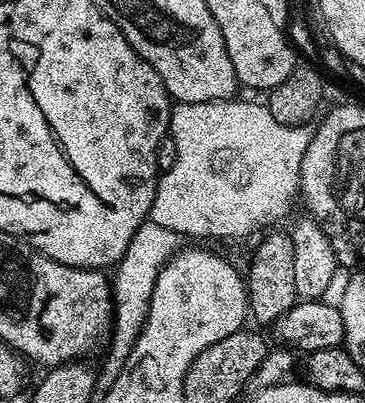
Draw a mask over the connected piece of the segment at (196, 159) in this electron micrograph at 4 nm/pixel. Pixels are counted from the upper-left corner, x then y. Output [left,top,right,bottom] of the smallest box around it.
[149,100,313,238]

